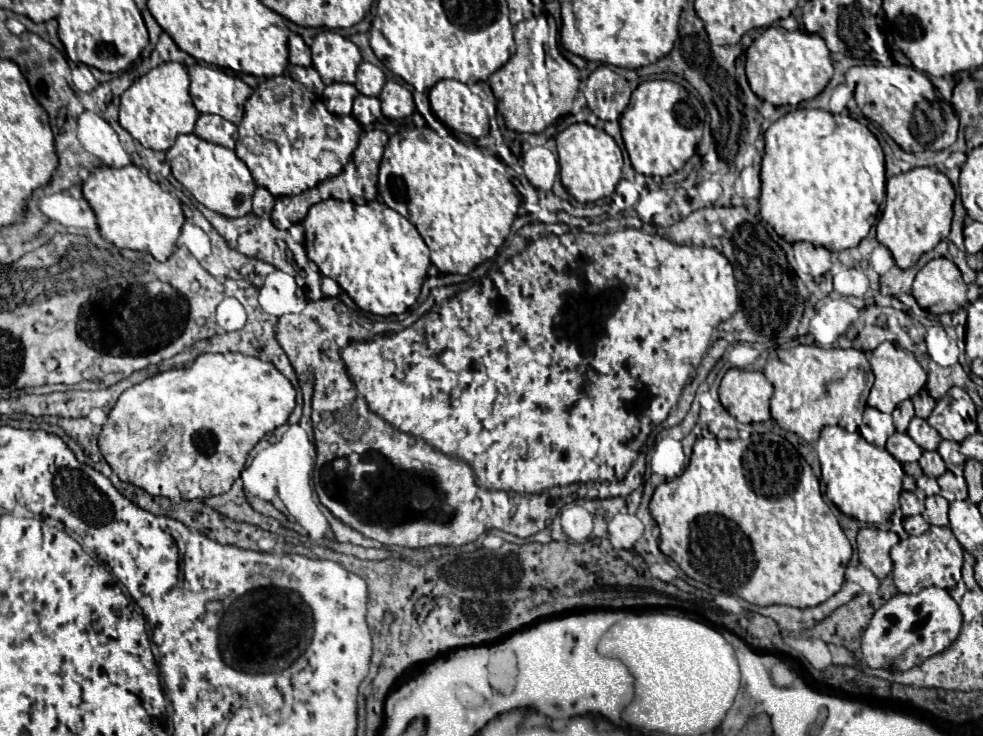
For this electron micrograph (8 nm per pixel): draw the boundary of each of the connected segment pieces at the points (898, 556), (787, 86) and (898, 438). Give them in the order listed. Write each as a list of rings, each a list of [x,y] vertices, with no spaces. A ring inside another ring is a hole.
[[[930,526],[928,532],[924,532],[920,536],[910,536],[906,540],[898,542],[890,550],[890,556],[894,562],[894,570],[892,570],[894,584],[904,594],[918,594],[922,588],[928,588],[928,586],[950,590],[962,578],[960,576],[962,562],[964,562],[962,546],[954,538],[954,534],[948,526]]]
[[[778,26],[766,28],[746,50],[746,76],[752,92],[774,106],[798,106],[818,96],[832,78],[832,56],[824,40],[808,32],[786,32]]]
[[[892,434],[886,442],[886,450],[900,462],[906,464],[910,462],[918,462],[922,456],[922,448],[908,436],[908,434]]]

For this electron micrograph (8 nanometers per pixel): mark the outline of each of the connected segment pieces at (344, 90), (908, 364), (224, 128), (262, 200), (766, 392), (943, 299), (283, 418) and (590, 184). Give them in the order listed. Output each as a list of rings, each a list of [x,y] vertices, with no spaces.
[[[330,84],[324,90],[324,104],[328,112],[344,116],[352,112],[352,102],[358,96],[358,90],[352,84]]]
[[[884,342],[880,344],[872,354],[870,354],[870,366],[872,366],[872,372],[876,376],[872,390],[870,390],[870,396],[868,396],[868,406],[880,410],[886,414],[891,414],[892,410],[912,398],[914,394],[918,394],[922,390],[922,386],[926,384],[926,372],[924,368],[918,364],[918,360],[914,358],[912,352],[908,350],[902,350],[898,346],[894,346],[892,342]]]
[[[200,114],[200,118],[196,120],[194,134],[202,140],[208,140],[208,142],[214,142],[214,144],[234,150],[234,144],[238,138],[238,128],[232,122],[224,120],[222,116]]]
[[[256,188],[252,212],[256,216],[270,216],[272,214],[272,208],[274,208],[274,196],[266,188]]]
[[[730,368],[720,382],[722,406],[740,422],[764,422],[770,418],[772,384],[762,372]]]
[[[948,258],[930,260],[912,286],[912,296],[922,310],[932,314],[952,314],[966,304],[966,290],[960,270]]]
[[[202,354],[188,368],[158,372],[124,390],[102,426],[98,448],[122,482],[170,500],[204,500],[230,490],[248,452],[268,432],[286,424],[295,406],[296,390],[274,364],[242,354]]]
[[[572,124],[556,136],[560,178],[566,192],[582,204],[611,199],[622,178],[622,150],[604,130],[590,124]]]

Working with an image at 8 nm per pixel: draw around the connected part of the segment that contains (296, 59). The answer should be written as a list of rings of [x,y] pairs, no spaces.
[[[290,34],[290,38],[288,38],[288,50],[290,50],[290,64],[296,64],[296,66],[312,66],[310,48],[304,44],[302,36]]]

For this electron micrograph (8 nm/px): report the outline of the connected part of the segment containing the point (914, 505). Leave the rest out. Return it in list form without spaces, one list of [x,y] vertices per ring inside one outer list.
[[[902,492],[900,496],[900,508],[904,516],[914,516],[925,510],[924,502],[916,498],[914,492]]]

